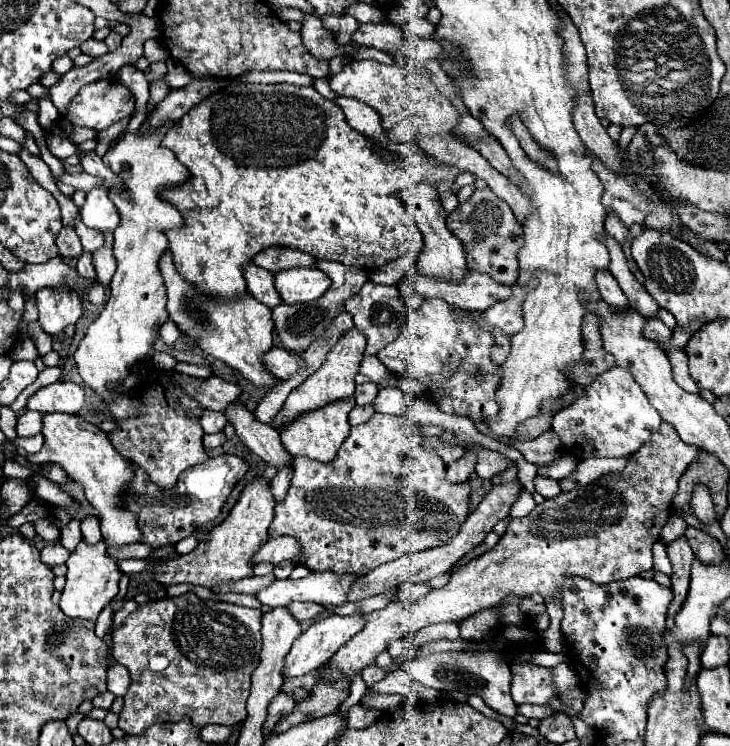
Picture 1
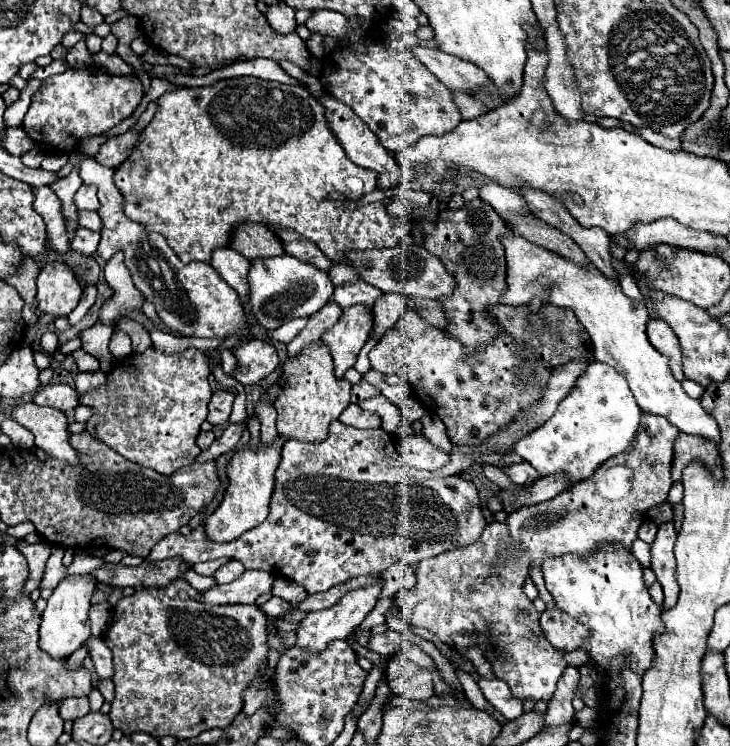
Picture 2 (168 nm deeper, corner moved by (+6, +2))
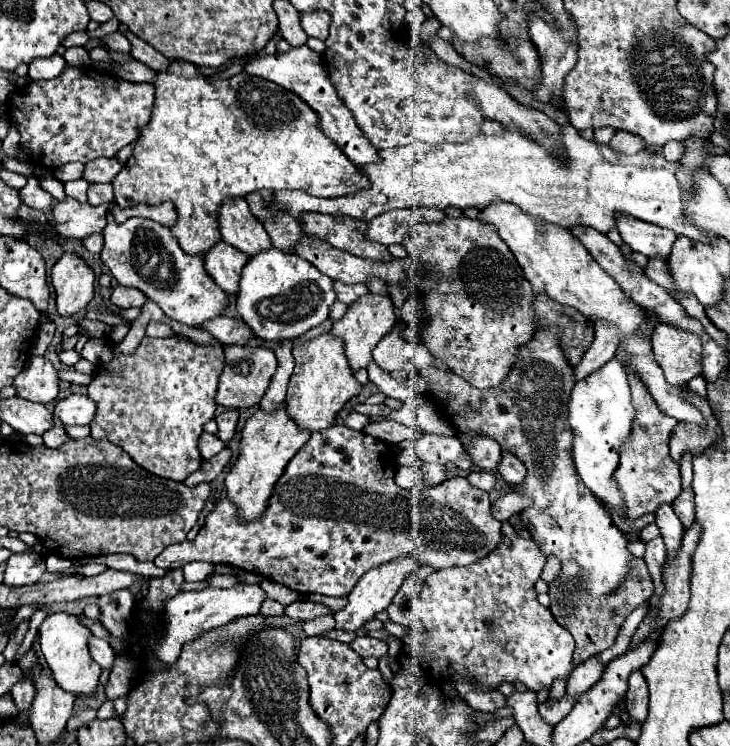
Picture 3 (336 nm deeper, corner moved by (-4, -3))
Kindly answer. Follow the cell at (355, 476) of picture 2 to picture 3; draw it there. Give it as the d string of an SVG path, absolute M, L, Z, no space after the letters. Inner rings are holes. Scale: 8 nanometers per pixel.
M345 425L317 431L289 461L287 469L275 483L263 517L243 521L239 519L235 503L231 503L229 497L223 497L209 511L205 525L193 541L183 541L163 549L153 563L163 569L183 567L191 561L231 565L243 571L253 571L301 595L339 593L331 597L347 597L355 587L355 581L359 581L367 569L401 555L417 553L423 565L443 569L471 565L497 549L503 535L501 523L491 517L489 493L475 489L465 477L451 477L433 489L413 493L395 485L395 469L397 465L391 447L363 431L353 431Z

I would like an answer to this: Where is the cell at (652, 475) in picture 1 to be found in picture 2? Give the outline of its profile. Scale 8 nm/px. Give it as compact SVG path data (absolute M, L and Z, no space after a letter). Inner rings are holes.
M643 414L641 416L641 428L635 436L633 444L629 448L613 458L609 458L605 464L601 464L589 478L575 482L573 488L561 492L561 496L551 498L541 504L523 506L515 512L511 512L505 520L509 534L515 542L523 544L523 552L529 556L529 568L541 568L545 556L563 556L563 554L577 554L577 556L591 556L599 552L607 544L621 544L625 550L631 552L631 544L637 540L639 526L647 518L649 508L663 504L667 500L671 482L671 462L673 462L673 448L675 440L679 436L679 430L673 428L663 416Z

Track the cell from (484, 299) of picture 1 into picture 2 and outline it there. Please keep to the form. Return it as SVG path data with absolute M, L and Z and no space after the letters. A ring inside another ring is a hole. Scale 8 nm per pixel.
M395 246L395 248L381 248L381 250L365 250L365 252L349 252L347 264L355 266L361 274L361 278L369 284L375 284L383 292L399 292L403 296L415 296L415 298L433 298L439 300L439 296L453 294L457 280L453 274L445 270L441 260L427 252L425 248L411 246Z

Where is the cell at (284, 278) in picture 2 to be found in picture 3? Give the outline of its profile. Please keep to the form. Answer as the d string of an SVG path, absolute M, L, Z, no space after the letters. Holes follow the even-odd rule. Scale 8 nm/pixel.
M267 249L253 255L243 267L237 293L237 311L253 333L265 341L295 339L305 331L317 327L329 317L329 307L337 299L331 291L333 281L307 265L299 255L283 253L281 249Z

